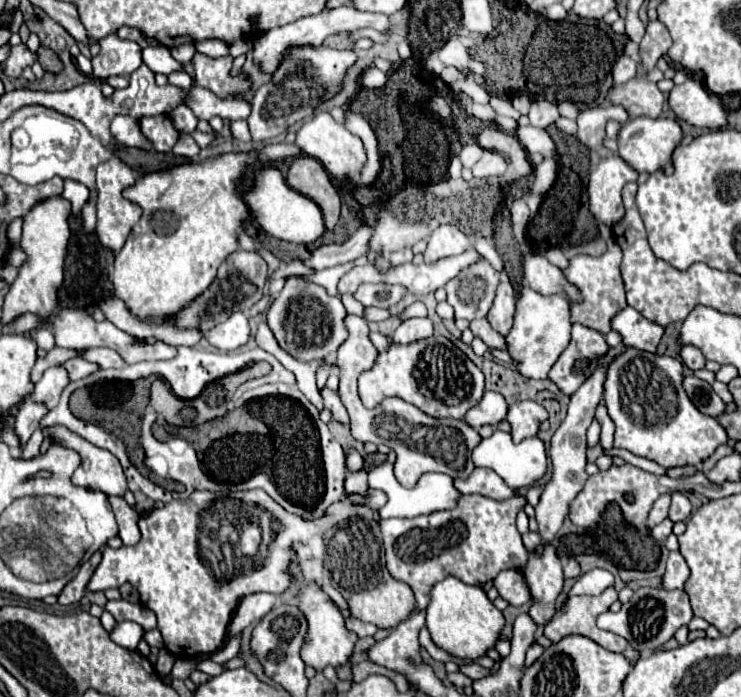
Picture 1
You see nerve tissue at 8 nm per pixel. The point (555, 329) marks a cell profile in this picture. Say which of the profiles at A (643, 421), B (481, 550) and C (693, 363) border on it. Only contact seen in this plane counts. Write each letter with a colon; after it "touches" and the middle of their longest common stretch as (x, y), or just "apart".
A: apart
B: apart
C: apart

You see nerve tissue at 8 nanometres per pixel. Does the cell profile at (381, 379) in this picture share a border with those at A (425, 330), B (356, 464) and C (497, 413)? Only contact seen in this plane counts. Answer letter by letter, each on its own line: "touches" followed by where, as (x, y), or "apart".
A: touches (412, 341)
B: apart
C: touches (474, 405)

